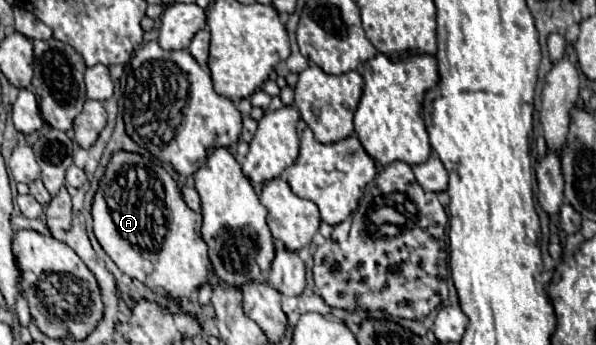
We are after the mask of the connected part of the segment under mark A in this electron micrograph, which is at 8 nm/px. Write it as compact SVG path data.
M119 151L111 157L105 177L99 185L99 191L93 201L93 231L105 253L115 261L115 265L127 273L131 279L141 281L149 289L163 289L167 299L181 301L189 299L193 291L207 283L209 257L207 245L201 239L201 215L193 213L171 175L153 159Z

